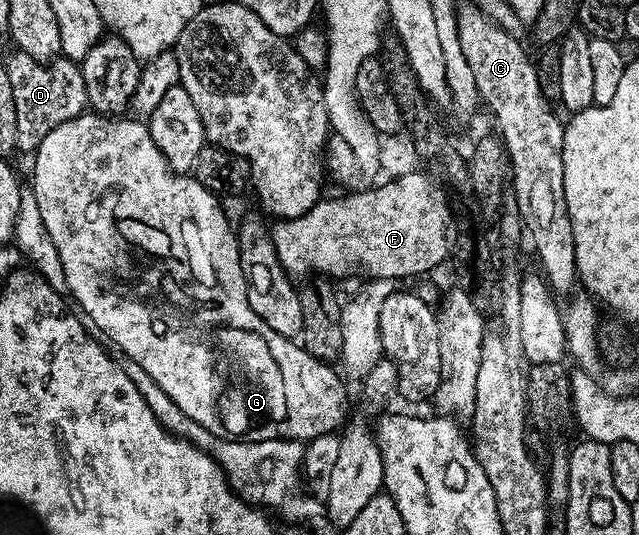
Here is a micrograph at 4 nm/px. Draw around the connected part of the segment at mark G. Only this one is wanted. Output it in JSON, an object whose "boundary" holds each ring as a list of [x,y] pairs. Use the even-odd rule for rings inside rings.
{"boundary":[[[85,111],[80,117],[53,127],[53,131],[41,139],[33,154],[35,166],[31,169],[29,189],[36,195],[45,228],[61,257],[66,292],[75,296],[76,303],[87,312],[86,320],[91,320],[124,353],[122,356],[126,360],[140,365],[149,379],[153,379],[153,383],[161,387],[161,391],[165,391],[173,403],[177,403],[186,417],[205,427],[205,431],[215,437],[229,441],[264,441],[288,437],[306,443],[323,433],[335,433],[345,421],[343,412],[347,409],[347,389],[339,382],[338,375],[331,370],[332,366],[328,362],[309,355],[303,350],[302,344],[292,338],[277,335],[277,331],[273,331],[273,327],[269,327],[269,323],[265,323],[265,319],[261,319],[261,315],[249,307],[245,275],[239,258],[239,239],[219,206],[220,198],[197,183],[194,176],[176,173],[171,169],[142,120],[119,120],[123,119],[108,119],[94,111]]]}

